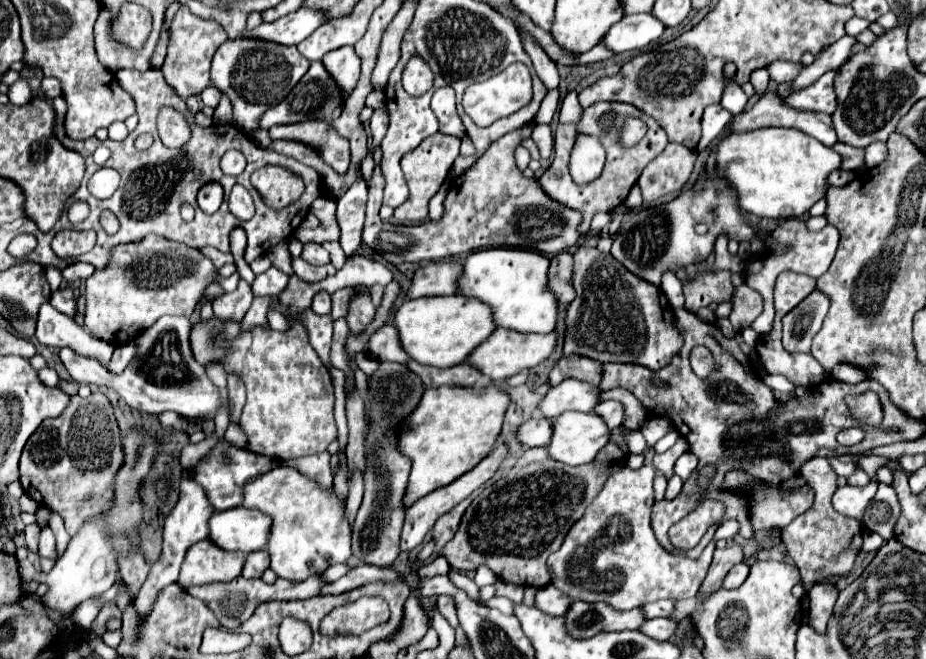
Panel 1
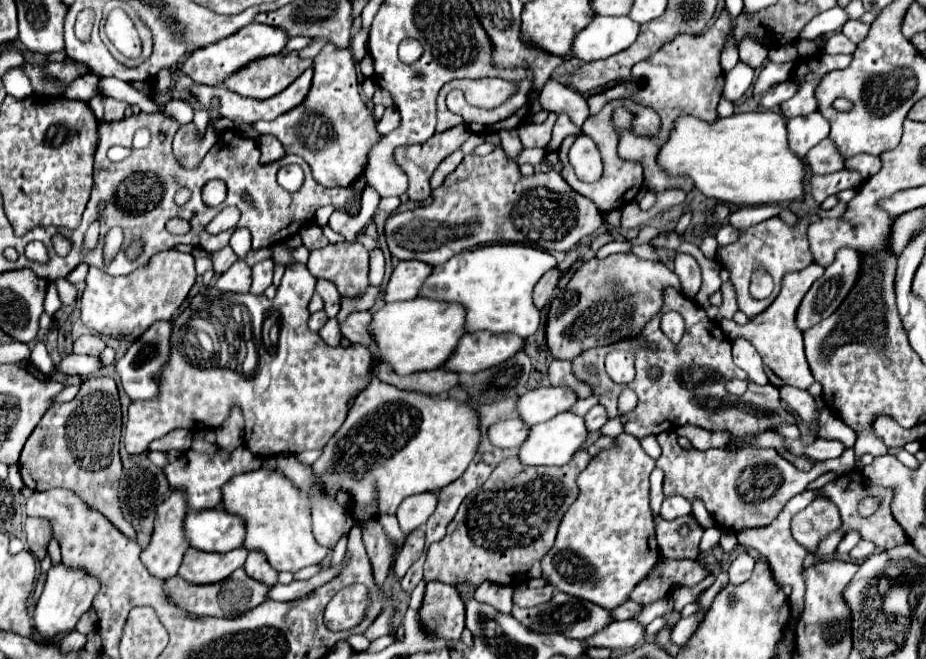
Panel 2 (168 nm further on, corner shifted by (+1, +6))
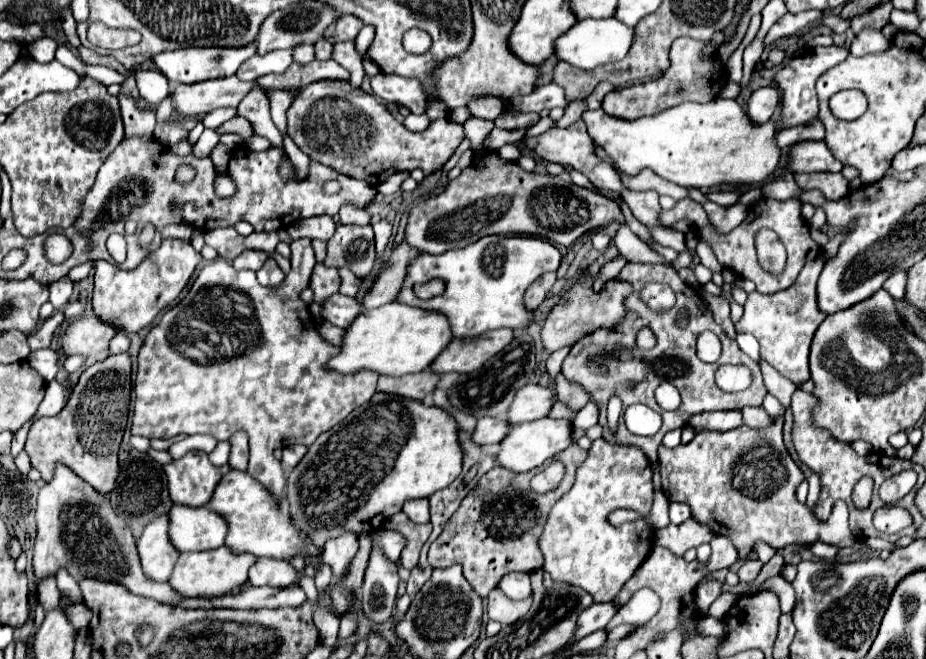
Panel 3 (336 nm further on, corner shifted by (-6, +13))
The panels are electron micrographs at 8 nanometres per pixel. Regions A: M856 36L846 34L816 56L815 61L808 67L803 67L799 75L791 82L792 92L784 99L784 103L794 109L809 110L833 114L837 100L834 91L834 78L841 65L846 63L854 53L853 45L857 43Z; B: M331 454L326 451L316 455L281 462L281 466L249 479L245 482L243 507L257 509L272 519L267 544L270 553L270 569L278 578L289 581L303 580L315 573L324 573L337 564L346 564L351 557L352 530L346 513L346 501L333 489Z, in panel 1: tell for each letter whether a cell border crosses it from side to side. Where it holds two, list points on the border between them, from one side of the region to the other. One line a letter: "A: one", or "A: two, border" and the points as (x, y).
A: two, border (836, 70), (826, 70), (810, 84), (792, 92)
B: two, border (281, 466), (288, 465), (296, 468), (311, 476), (322, 487), (328, 488), (332, 486)

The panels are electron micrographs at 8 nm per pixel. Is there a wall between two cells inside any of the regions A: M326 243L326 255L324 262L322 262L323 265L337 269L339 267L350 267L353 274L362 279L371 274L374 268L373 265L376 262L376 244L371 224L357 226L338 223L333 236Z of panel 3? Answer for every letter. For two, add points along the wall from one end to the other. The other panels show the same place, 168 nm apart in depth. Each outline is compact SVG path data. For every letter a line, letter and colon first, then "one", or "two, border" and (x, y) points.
A: one

